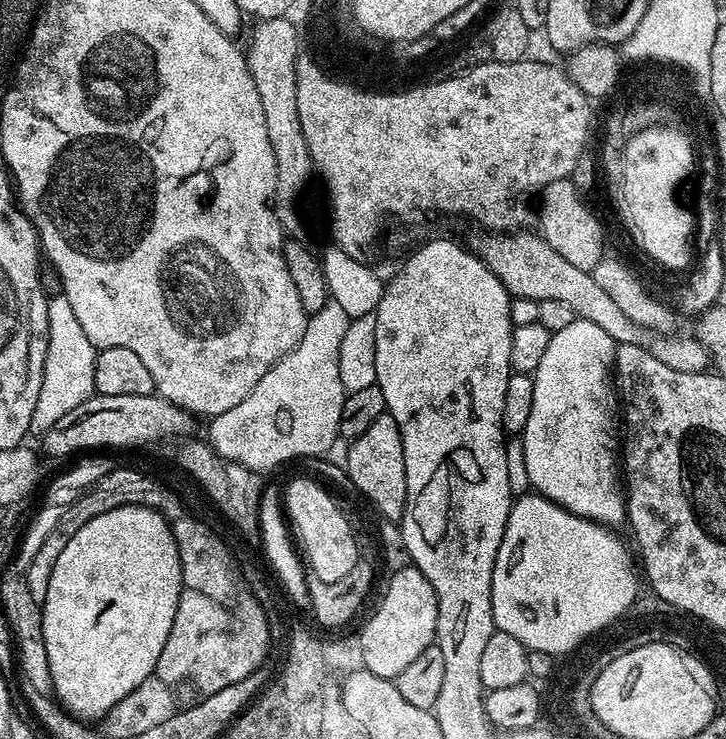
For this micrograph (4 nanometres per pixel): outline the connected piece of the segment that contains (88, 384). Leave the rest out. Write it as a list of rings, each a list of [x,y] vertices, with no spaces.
[[[63,294],[53,295],[48,302],[48,345],[46,362],[42,374],[42,391],[38,394],[38,403],[34,406],[32,432],[42,434],[62,414],[70,414],[74,406],[86,402],[96,392],[94,386],[94,362],[98,349],[86,338],[78,318],[74,318],[74,309]]]

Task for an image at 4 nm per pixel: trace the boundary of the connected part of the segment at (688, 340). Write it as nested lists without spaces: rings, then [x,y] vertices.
[[[516,230],[511,234],[480,234],[470,243],[471,251],[480,257],[482,262],[495,276],[506,286],[506,290],[513,297],[521,296],[524,300],[539,302],[541,300],[558,300],[566,302],[581,320],[594,322],[594,326],[602,326],[606,334],[615,340],[617,344],[629,344],[630,346],[642,346],[646,354],[654,354],[658,362],[666,362],[666,366],[674,370],[686,370],[687,372],[703,372],[709,367],[710,361],[706,346],[698,342],[695,335],[676,336],[667,332],[655,332],[638,322],[630,322],[626,313],[616,305],[614,298],[594,282],[591,272],[578,270],[578,266],[566,262],[550,242],[546,242],[543,236],[535,231]]]

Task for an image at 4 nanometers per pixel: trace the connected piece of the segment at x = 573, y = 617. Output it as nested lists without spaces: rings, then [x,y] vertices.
[[[525,494],[515,501],[508,515],[506,530],[502,534],[502,546],[498,546],[498,554],[494,562],[494,578],[492,579],[492,613],[497,629],[513,638],[518,638],[528,651],[545,651],[555,658],[561,658],[572,652],[587,636],[603,630],[607,624],[612,624],[632,603],[636,600],[636,576],[638,580],[638,564],[628,553],[628,548],[615,536],[611,527],[603,524],[596,524],[582,516],[575,516],[573,512],[567,512],[562,506],[558,506],[553,500],[547,500],[539,494]]]

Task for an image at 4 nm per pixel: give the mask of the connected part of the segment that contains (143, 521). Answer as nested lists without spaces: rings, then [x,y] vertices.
[[[123,504],[114,510],[106,510],[94,518],[90,518],[90,522],[86,522],[86,526],[82,526],[66,542],[66,546],[62,547],[62,554],[58,556],[58,560],[54,564],[53,573],[50,574],[49,590],[46,591],[46,598],[42,603],[42,634],[45,638],[46,657],[49,659],[49,673],[52,676],[51,684],[55,699],[71,715],[84,722],[93,722],[92,720],[96,719],[99,721],[105,713],[119,706],[136,687],[147,685],[149,683],[148,675],[150,678],[155,673],[159,655],[163,647],[166,646],[167,639],[174,626],[179,596],[184,589],[182,566],[178,558],[178,546],[174,542],[172,527],[168,525],[168,519],[159,510],[147,508],[145,504]]]

